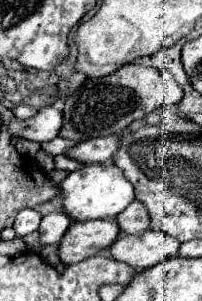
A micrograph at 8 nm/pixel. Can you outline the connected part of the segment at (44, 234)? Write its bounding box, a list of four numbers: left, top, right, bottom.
[38,211,72,247]

